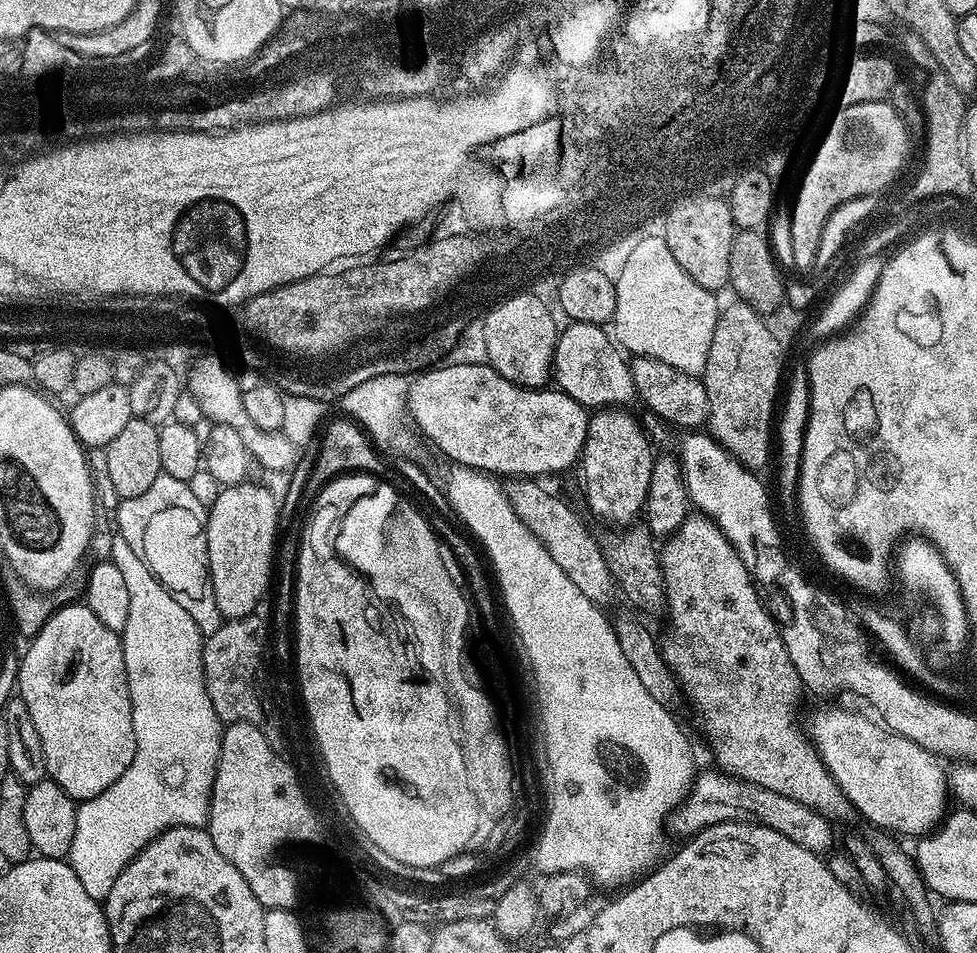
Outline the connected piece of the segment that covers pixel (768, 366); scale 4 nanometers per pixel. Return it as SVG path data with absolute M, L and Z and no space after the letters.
M735 302L720 313L714 326L714 342L710 342L710 354L702 373L704 389L710 398L710 414L706 425L707 431L732 455L747 468L761 470L768 464L774 452L774 417L778 412L778 397L782 392L780 379L786 373L786 366L780 363L780 352L776 340L769 336L767 328L760 324L761 313L743 302Z

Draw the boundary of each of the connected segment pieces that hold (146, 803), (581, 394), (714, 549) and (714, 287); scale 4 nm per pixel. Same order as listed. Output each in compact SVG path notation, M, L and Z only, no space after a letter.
M116 534L112 540L110 562L122 570L122 579L130 593L130 618L126 618L122 643L132 703L136 753L134 762L126 766L126 774L122 774L114 786L102 790L102 794L83 801L77 807L74 842L66 857L74 874L78 874L78 882L82 882L86 894L101 902L110 894L114 878L118 878L118 874L122 874L129 862L154 838L158 838L158 834L167 828L198 828L207 825L216 767L220 761L222 735L222 721L210 702L204 681L202 654L205 637L198 630L194 618L190 618L190 614L186 614L186 610L174 602L166 586L162 586L162 582L158 582L155 574L148 569L137 545L133 541L131 544L128 539L127 535Z
M572 322L567 326L569 327L568 329L564 328L559 333L555 354L554 380L558 385L559 391L565 392L570 398L574 398L574 402L578 402L589 410L628 406L632 399L635 401L638 395L634 378L631 374L630 363L626 359L625 353L614 343L613 337L609 333L608 337L604 333L605 329L598 324Z
M699 514L689 515L679 530L667 537L665 544L668 545L665 548L663 545L660 552L660 569L664 571L666 617L672 629L662 638L664 660L680 685L683 699L692 703L708 735L715 767L740 780L766 786L774 794L786 794L786 798L810 806L833 822L850 819L854 816L852 803L828 773L801 721L800 724L796 721L802 693L800 675L794 670L794 662L790 662L790 654L786 654L779 627L765 608L738 550L734 550L726 534L722 534L709 516Z
M706 198L681 204L671 211L668 225L662 228L666 246L670 246L670 254L674 254L674 262L698 282L707 292L719 293L719 288L727 289L730 278L730 246L737 234L737 227L732 223L730 206L727 200Z

